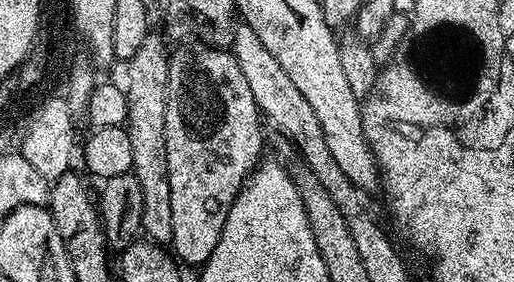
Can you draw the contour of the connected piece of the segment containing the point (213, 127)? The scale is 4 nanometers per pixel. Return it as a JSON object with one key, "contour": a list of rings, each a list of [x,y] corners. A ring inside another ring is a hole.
{"contour":[[[203,42],[195,46],[189,50],[188,57],[172,54],[168,58],[166,166],[170,174],[170,219],[174,222],[171,251],[181,265],[202,266],[222,238],[230,206],[261,163],[264,136],[260,133],[260,107],[254,102],[254,94],[250,94],[250,85],[235,56],[231,51]]]}

